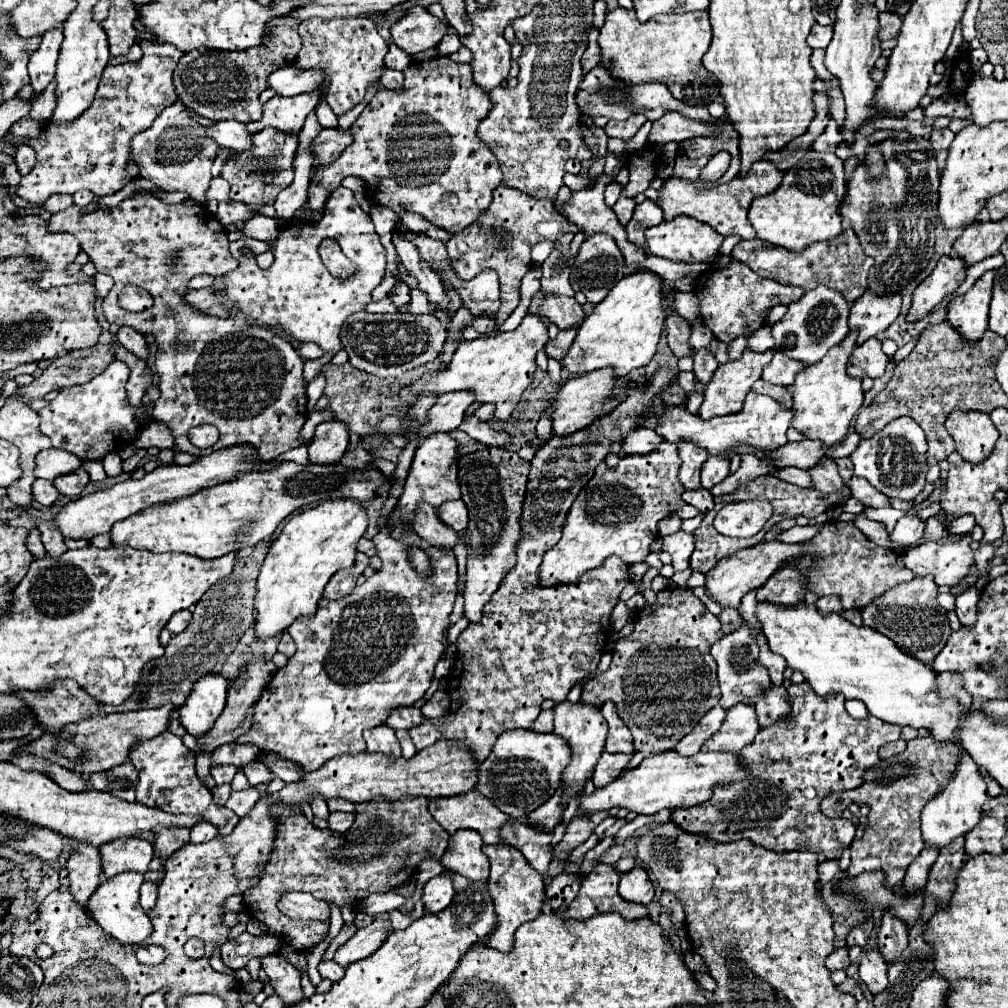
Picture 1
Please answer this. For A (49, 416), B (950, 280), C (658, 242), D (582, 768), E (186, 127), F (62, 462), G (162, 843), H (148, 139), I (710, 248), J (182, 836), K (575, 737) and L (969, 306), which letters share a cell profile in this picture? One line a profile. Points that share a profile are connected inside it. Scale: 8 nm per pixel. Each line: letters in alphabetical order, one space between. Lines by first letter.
A
B
C I
D K
E H
F
G J
L

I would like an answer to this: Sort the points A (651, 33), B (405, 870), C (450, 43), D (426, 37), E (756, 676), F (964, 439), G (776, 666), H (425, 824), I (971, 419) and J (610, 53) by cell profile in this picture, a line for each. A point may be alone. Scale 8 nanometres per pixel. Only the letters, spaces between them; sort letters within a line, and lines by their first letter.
A J
B H
C
D
E
F I
G

